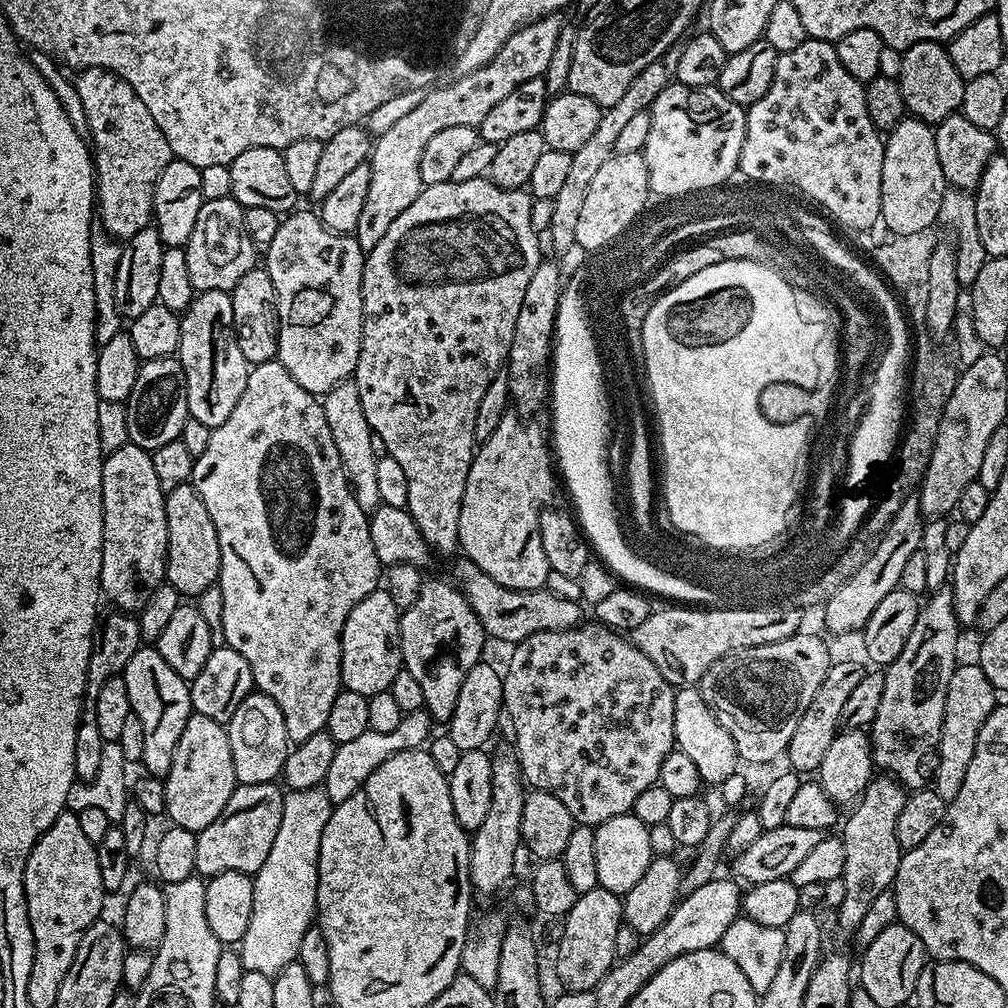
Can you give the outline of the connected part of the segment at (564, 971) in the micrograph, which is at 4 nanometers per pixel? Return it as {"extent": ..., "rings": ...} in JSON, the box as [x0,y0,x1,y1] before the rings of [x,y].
{"extent":[556,886,624,992],"rings":[[[597,886],[577,895],[574,906],[563,917],[564,933],[556,948],[556,976],[564,987],[561,989],[588,992],[602,982],[604,975],[612,969],[612,955],[618,952],[618,933],[623,919],[624,905],[617,893]]]}

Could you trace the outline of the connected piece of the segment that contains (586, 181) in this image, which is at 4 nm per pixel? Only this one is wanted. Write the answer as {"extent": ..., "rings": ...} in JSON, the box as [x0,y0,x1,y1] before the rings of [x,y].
{"extent":[550,62,669,252],"rings":[[[657,62],[646,66],[646,70],[642,70],[638,74],[638,78],[634,78],[634,82],[630,82],[630,86],[626,88],[626,94],[622,94],[622,98],[618,98],[618,102],[614,102],[614,106],[601,111],[600,121],[594,134],[590,134],[590,139],[584,145],[578,146],[578,150],[572,153],[570,171],[564,185],[560,187],[558,194],[552,200],[553,216],[550,232],[552,232],[552,244],[558,251],[568,252],[574,248],[578,230],[578,214],[582,214],[582,202],[586,202],[586,190],[590,190],[590,182],[594,182],[595,176],[598,175],[598,169],[616,152],[618,133],[626,127],[627,120],[634,114],[651,109],[658,93],[668,87],[669,83],[669,65],[667,68],[664,62]]]}

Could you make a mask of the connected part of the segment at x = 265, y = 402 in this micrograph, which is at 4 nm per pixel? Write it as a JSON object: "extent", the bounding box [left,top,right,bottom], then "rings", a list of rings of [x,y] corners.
{"extent":[190,359,382,742],"rings":[[[279,359],[255,365],[246,378],[246,390],[242,390],[238,406],[234,406],[230,418],[226,418],[222,426],[212,429],[210,442],[206,442],[206,450],[202,450],[202,454],[193,459],[190,483],[206,505],[206,510],[210,513],[210,522],[214,522],[214,530],[218,530],[218,586],[222,590],[222,626],[226,634],[227,647],[238,650],[238,654],[242,654],[242,658],[250,662],[253,685],[270,698],[274,698],[274,702],[278,702],[278,710],[282,710],[282,718],[286,718],[289,741],[299,742],[310,738],[310,734],[325,731],[330,718],[330,706],[334,706],[334,698],[338,698],[342,690],[342,626],[346,626],[350,610],[354,610],[354,606],[358,606],[358,602],[362,602],[366,594],[377,591],[379,584],[376,583],[379,580],[381,583],[382,580],[382,565],[374,550],[374,542],[370,538],[369,513],[362,506],[358,506],[348,477],[344,475],[338,446],[334,446],[334,434],[330,434],[330,426],[326,422],[323,403],[313,393],[307,392],[292,377],[290,370],[286,370],[286,366],[280,364]]]}

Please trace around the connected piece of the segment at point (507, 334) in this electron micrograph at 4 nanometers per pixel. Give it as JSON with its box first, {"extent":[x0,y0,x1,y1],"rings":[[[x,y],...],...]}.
{"extent":[354,176,542,552],"rings":[[[479,176],[470,178],[470,182],[458,182],[450,179],[441,184],[421,187],[418,198],[390,222],[386,238],[378,242],[368,253],[364,262],[362,278],[362,298],[364,299],[364,336],[360,340],[360,357],[356,363],[354,382],[358,386],[358,398],[362,398],[362,414],[372,428],[375,439],[382,445],[383,451],[400,463],[410,482],[408,512],[414,518],[418,530],[424,535],[429,549],[440,552],[457,551],[458,548],[458,514],[462,506],[462,494],[466,490],[466,478],[472,465],[474,449],[477,447],[476,419],[478,402],[486,395],[486,386],[505,367],[508,354],[512,351],[514,326],[518,322],[518,310],[526,298],[526,286],[534,278],[534,270],[542,262],[540,240],[536,237],[537,229],[532,223],[533,197],[520,188],[502,188],[491,178]]]}

